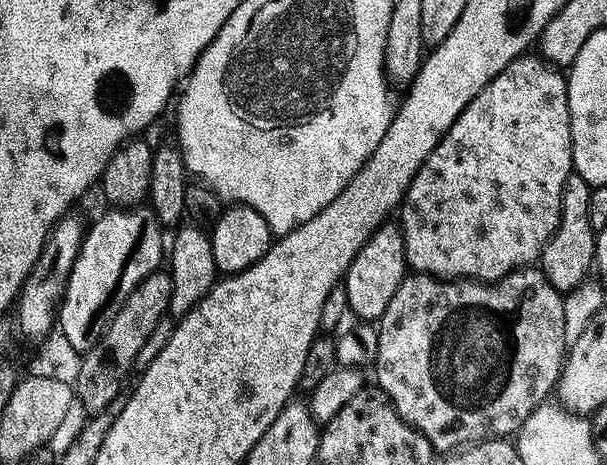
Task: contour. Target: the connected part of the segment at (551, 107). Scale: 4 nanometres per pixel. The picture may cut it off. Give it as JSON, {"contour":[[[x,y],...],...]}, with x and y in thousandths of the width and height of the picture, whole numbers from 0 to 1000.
{"contour":[[[878,118],[843,129],[763,234],[667,411],[664,447],[674,454],[674,475],[664,482],[664,505],[675,578],[717,581],[722,596],[738,596],[746,568],[740,514],[766,523],[768,542],[753,568],[758,591],[794,606],[817,604],[848,576],[876,570],[890,553],[914,477],[924,469],[924,419],[944,368],[944,308],[932,166]]]}

